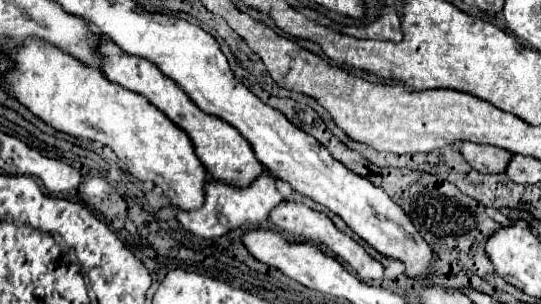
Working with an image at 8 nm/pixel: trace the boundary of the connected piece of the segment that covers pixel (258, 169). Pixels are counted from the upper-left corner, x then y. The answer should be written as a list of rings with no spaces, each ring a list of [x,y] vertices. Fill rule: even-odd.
[[[107,37],[99,39],[99,53],[101,53],[101,71],[105,73],[105,77],[109,81],[147,97],[161,113],[165,113],[179,129],[183,129],[189,135],[189,139],[195,147],[197,159],[203,163],[203,167],[207,169],[207,173],[213,179],[223,181],[223,183],[235,183],[235,185],[239,183],[239,187],[243,187],[243,185],[249,185],[257,175],[263,173],[263,165],[257,161],[251,145],[243,139],[243,135],[235,127],[225,123],[223,119],[201,111],[185,95],[185,91],[181,91],[175,81],[163,77],[161,71],[151,61],[147,61],[143,57],[127,55]]]

